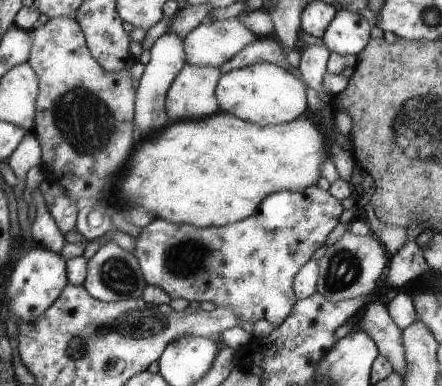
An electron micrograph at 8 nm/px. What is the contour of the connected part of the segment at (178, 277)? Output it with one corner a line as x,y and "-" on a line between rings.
317,186
293,192
280,190
261,201
259,208
249,218
220,227
197,227
191,224
169,222
154,218
134,238
133,254
139,259
147,283
162,288
172,299
185,298
188,302
213,302
219,308
235,310
242,322
255,322
265,318
280,325
295,308
296,293
292,288
296,274
317,248
325,244
327,234
339,224
343,212
341,200

